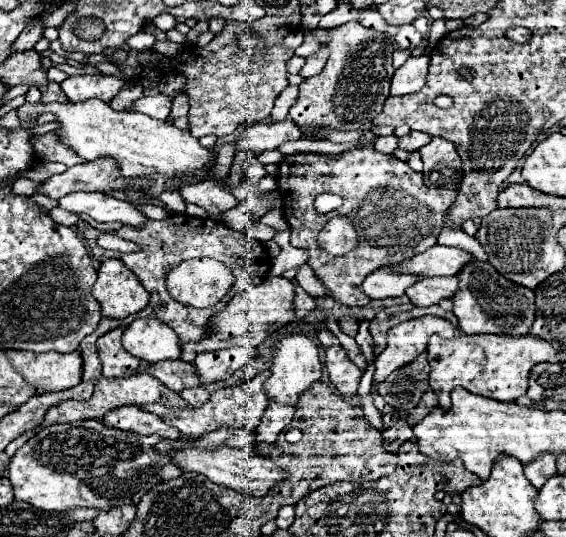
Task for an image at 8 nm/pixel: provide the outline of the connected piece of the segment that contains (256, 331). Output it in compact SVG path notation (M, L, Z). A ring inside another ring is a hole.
M269 276L263 280L263 284L249 288L237 296L233 296L223 312L217 312L211 322L209 322L209 338L193 344L183 344L181 350L181 360L191 362L195 354L199 352L213 352L221 348L231 348L231 346L249 346L257 348L267 336L277 332L279 328L295 322L295 290L293 290L293 280L287 280L283 276Z

